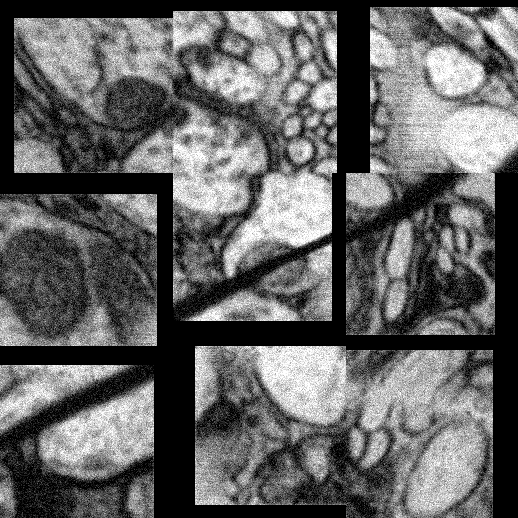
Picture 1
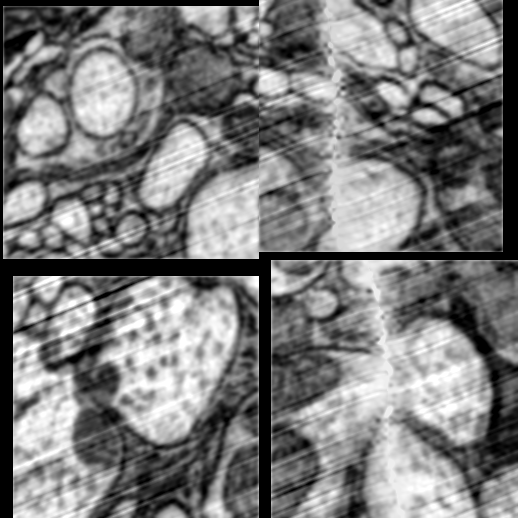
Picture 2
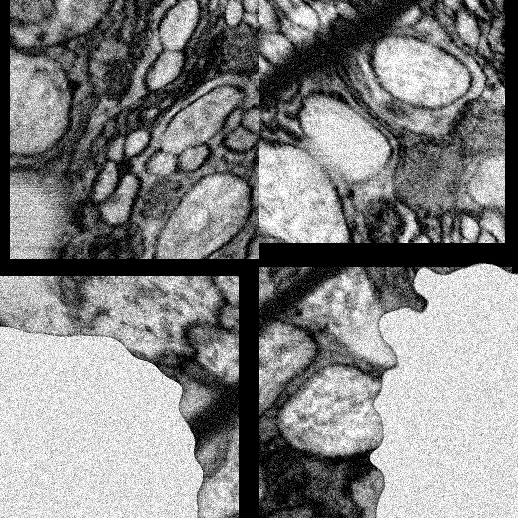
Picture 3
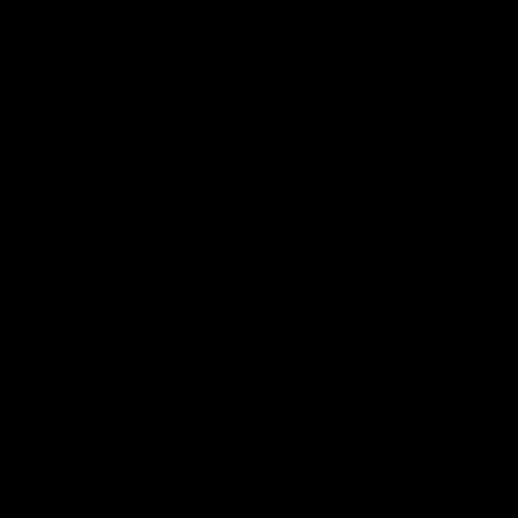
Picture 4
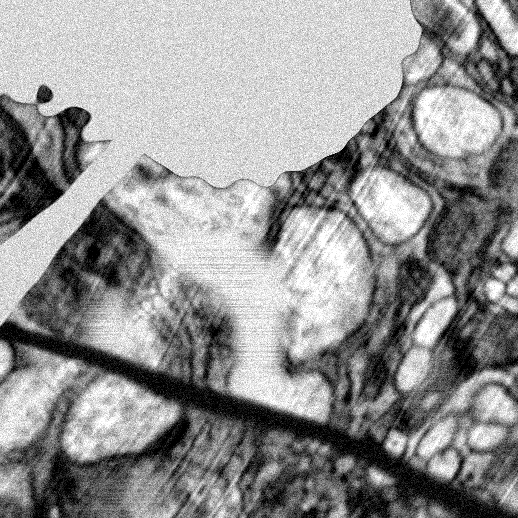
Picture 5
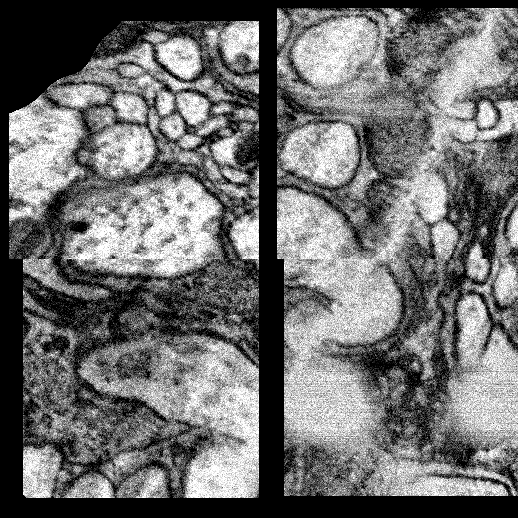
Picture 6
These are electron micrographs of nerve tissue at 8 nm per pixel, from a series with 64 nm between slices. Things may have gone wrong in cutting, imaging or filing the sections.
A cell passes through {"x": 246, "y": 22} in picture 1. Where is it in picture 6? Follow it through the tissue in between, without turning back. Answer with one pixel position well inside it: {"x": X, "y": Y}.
{"x": 85, "y": 96}

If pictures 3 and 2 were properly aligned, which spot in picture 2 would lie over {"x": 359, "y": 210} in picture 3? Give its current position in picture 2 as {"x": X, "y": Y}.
{"x": 239, "y": 152}

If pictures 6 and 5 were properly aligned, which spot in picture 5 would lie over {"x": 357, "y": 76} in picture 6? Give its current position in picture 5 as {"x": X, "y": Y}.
{"x": 461, "y": 160}

